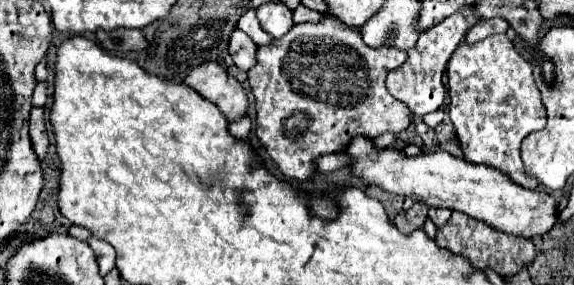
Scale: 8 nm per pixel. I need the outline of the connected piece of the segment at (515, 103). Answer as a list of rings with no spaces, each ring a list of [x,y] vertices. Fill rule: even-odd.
[[[506,34],[488,36],[476,44],[460,44],[448,62],[450,120],[456,128],[464,158],[474,164],[492,166],[508,174],[516,184],[534,190],[538,182],[524,174],[520,142],[534,130],[544,128],[546,108],[534,84],[532,62],[526,60]]]

